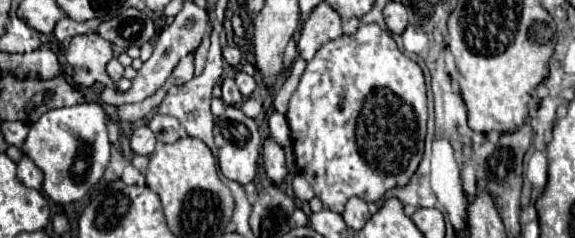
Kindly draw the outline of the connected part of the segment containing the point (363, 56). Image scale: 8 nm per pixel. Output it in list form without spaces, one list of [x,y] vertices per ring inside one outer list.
[[[376,23],[360,25],[354,35],[342,35],[342,37],[322,45],[320,51],[316,53],[316,57],[312,61],[308,61],[308,67],[306,67],[306,71],[300,77],[298,89],[294,91],[294,95],[290,99],[290,107],[288,107],[286,117],[288,117],[288,123],[290,123],[290,137],[292,137],[292,147],[294,147],[294,155],[296,155],[298,173],[312,185],[316,197],[324,203],[324,209],[330,209],[330,211],[336,211],[336,213],[344,213],[346,201],[350,197],[360,197],[364,201],[376,203],[386,191],[390,191],[394,187],[408,185],[410,177],[418,169],[418,163],[420,163],[422,153],[424,153],[426,119],[428,119],[428,115],[426,115],[426,83],[424,83],[424,75],[422,75],[422,69],[396,47],[396,43],[390,37],[390,33],[380,29]]]

